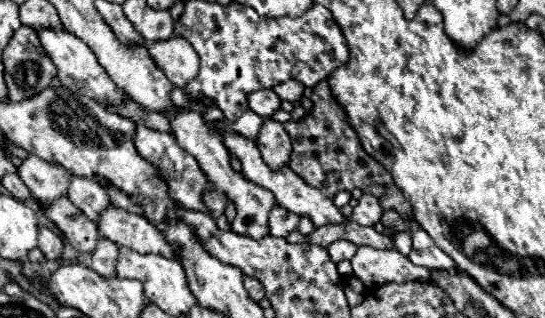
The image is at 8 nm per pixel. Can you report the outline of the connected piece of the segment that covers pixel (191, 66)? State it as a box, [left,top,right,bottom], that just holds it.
[149,37,199,87]

